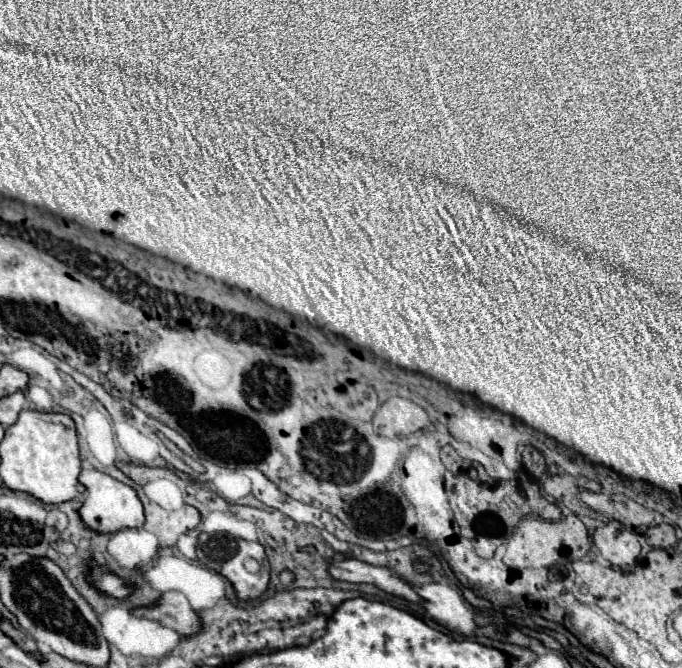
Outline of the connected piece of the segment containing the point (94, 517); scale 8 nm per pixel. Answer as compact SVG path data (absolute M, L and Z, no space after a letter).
M84 467L78 481L86 487L88 495L80 507L80 519L84 519L84 527L92 527L92 531L100 531L100 533L116 533L120 529L142 529L144 527L144 509L142 503L136 495L136 491L120 481L116 481L114 477L96 471L94 467Z

